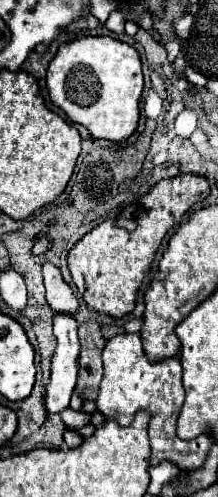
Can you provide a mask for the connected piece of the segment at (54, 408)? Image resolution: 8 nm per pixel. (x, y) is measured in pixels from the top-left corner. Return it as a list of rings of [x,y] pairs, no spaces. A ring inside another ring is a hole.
[[[54,314],[54,336],[58,346],[52,356],[52,376],[46,392],[46,410],[50,414],[60,414],[70,406],[78,372],[78,326],[80,324],[70,314]]]

